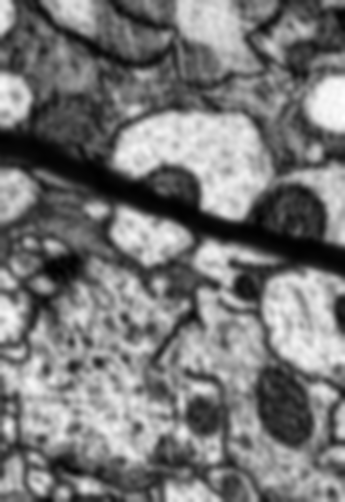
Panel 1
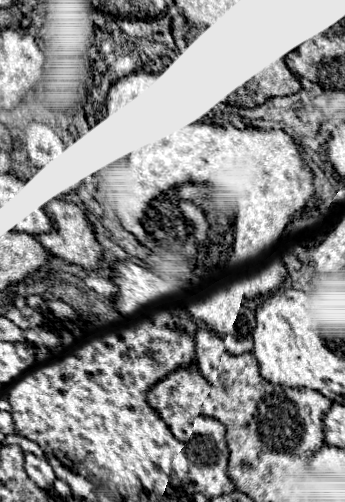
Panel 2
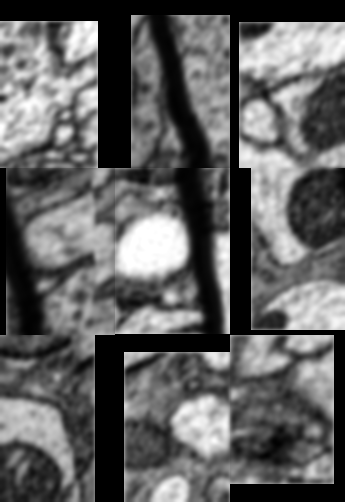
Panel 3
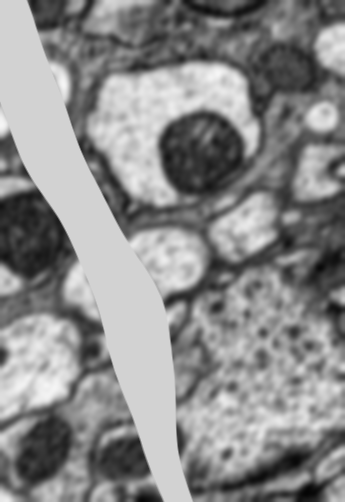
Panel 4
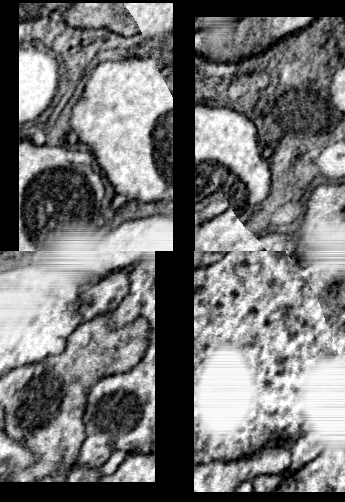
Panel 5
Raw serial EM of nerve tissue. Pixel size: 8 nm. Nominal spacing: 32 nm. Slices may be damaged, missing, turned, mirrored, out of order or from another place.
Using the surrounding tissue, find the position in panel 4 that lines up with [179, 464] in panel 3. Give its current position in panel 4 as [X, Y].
[326, 90]

